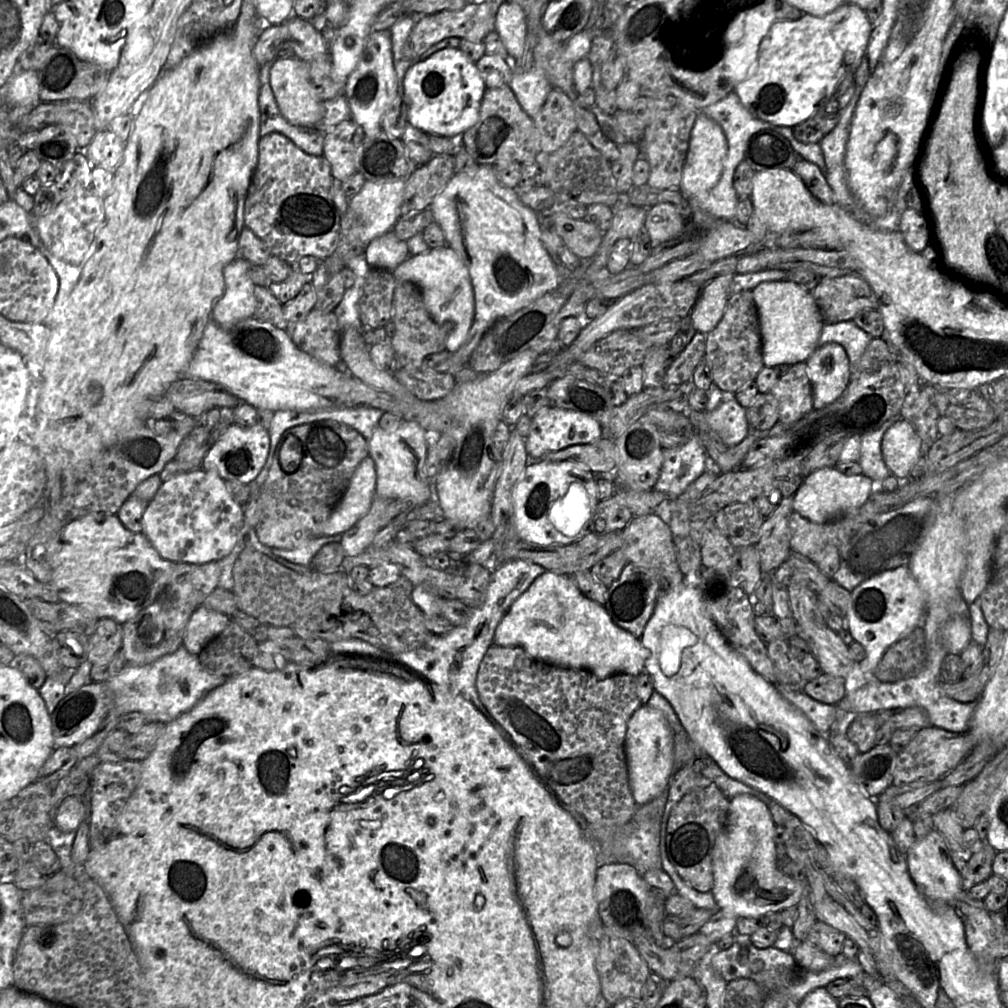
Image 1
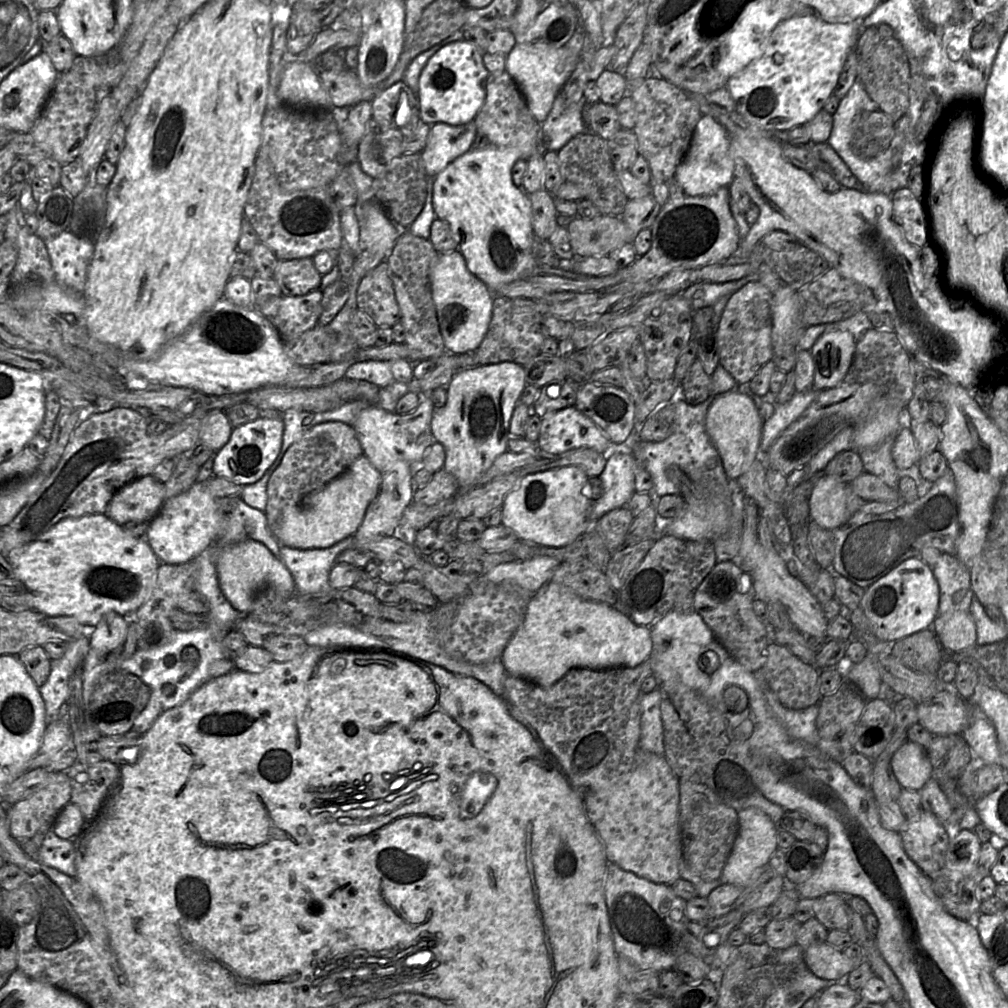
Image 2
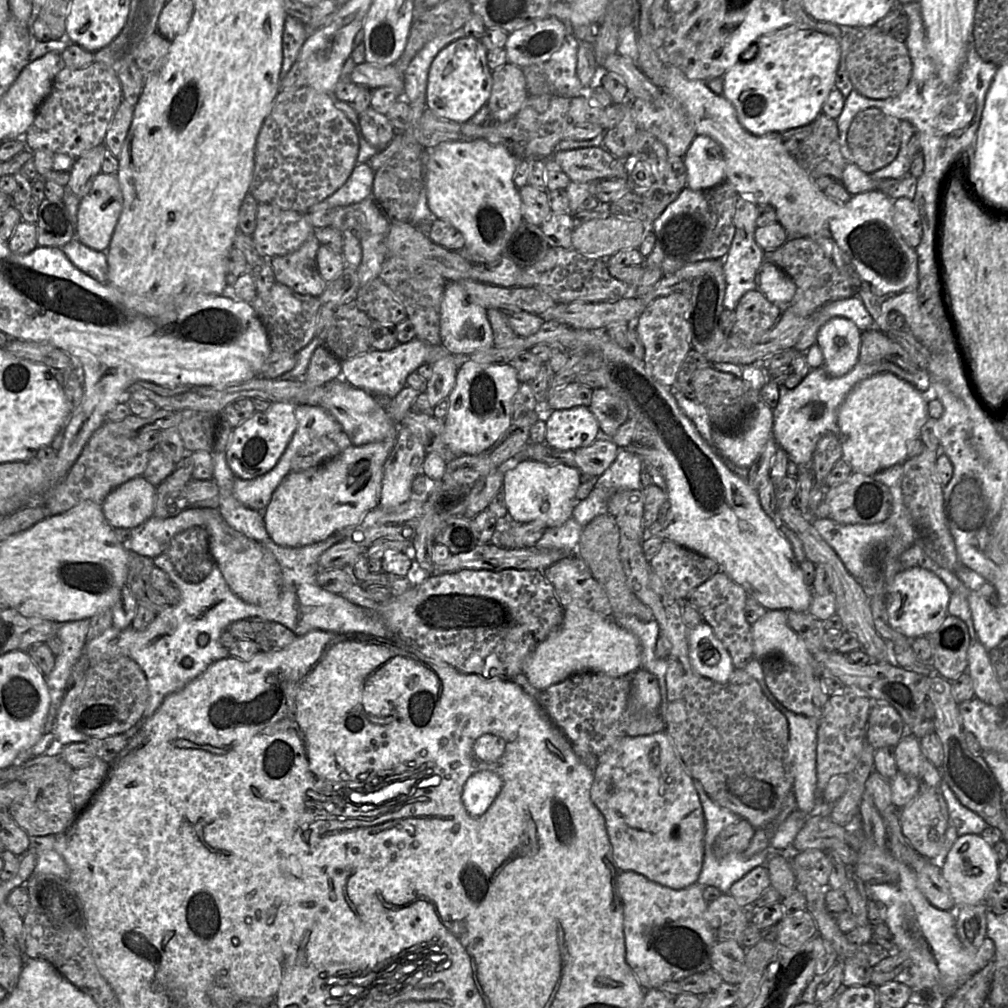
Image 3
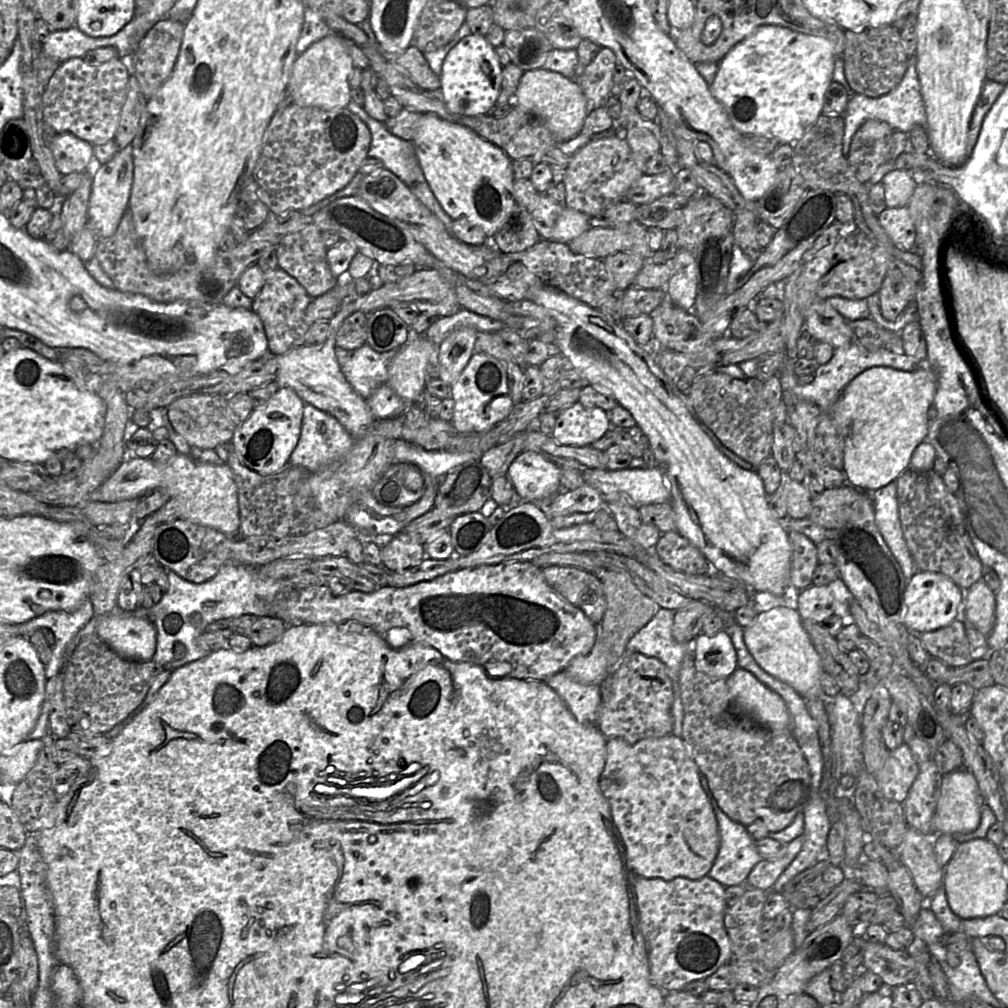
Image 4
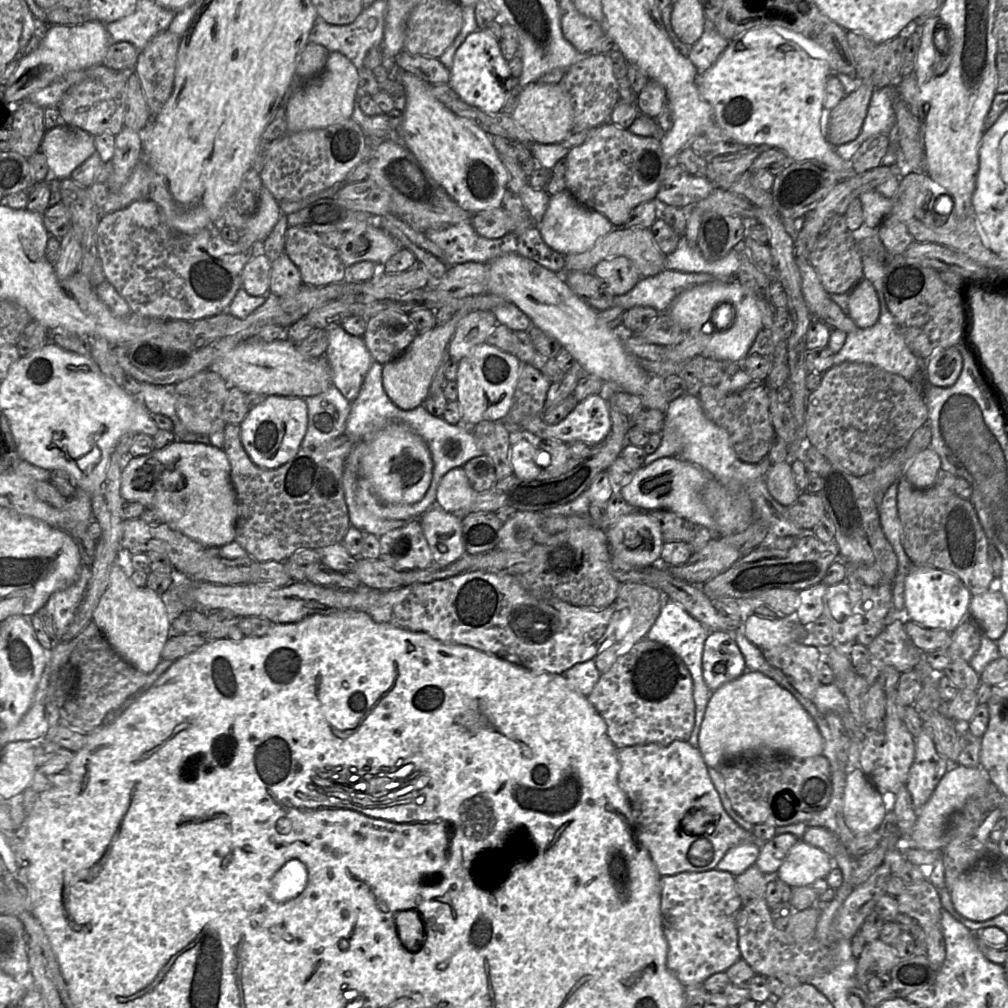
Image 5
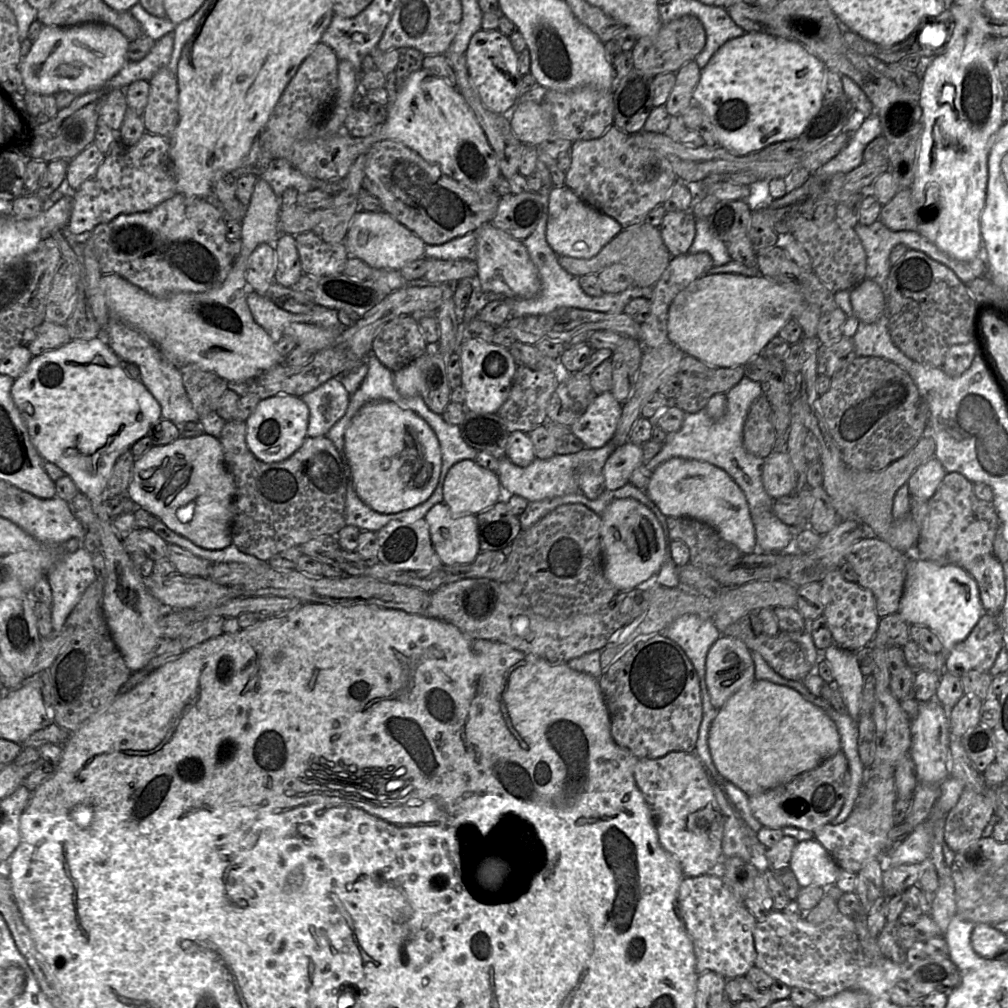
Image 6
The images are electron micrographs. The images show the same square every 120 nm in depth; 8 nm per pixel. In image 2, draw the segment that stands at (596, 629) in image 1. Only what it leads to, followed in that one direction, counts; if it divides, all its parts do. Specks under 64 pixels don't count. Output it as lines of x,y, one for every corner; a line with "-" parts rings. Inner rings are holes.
549,581
530,601
523,623
505,647
501,661
508,674
550,687
574,668
602,671
637,667
650,657
652,650
651,626
637,625
614,606
584,599
564,585

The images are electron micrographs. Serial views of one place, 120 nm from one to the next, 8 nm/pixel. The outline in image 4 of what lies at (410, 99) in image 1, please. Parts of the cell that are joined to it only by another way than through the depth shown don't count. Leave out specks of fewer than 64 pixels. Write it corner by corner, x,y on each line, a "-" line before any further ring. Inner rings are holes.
470,33
462,38
446,55
439,75
439,91
448,111
470,117
488,115
502,90
502,69
486,36

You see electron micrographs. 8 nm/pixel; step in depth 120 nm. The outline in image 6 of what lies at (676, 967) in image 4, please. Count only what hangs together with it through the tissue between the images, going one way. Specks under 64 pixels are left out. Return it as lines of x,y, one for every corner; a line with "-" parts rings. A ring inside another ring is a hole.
719,868
697,877
683,877
677,893
677,912
691,938
698,975
715,972
726,979
745,976
755,966
754,928
757,920
725,884

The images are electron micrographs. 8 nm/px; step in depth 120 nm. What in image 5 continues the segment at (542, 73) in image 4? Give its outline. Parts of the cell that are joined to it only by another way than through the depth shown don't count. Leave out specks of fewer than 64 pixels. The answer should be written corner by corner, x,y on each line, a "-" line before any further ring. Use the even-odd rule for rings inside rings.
532,82
526,85
518,98
511,117
539,144
560,144
572,132
573,106
557,83

